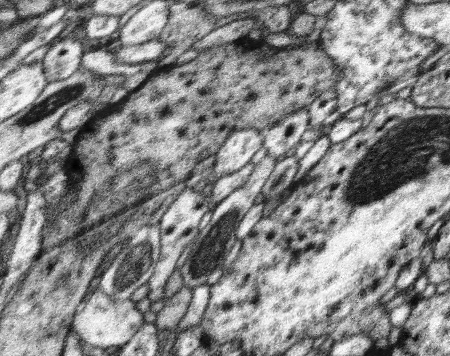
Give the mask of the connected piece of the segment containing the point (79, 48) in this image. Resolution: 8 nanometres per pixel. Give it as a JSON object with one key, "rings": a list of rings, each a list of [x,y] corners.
{"rings":[[[61,36],[51,44],[40,63],[43,65],[44,73],[48,83],[69,78],[81,62],[84,50],[88,44],[77,41],[71,37]]]}

